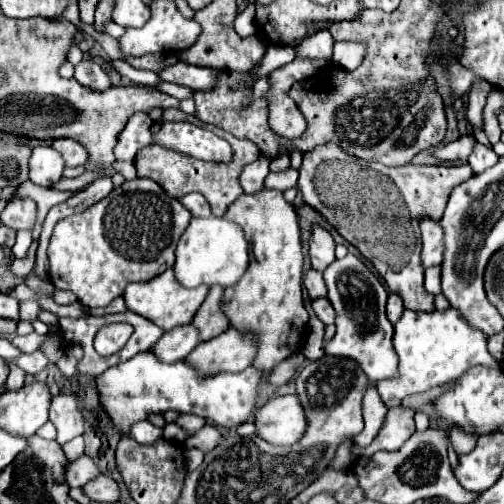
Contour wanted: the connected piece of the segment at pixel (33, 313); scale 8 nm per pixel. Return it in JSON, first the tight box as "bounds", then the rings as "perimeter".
{"bounds":[21,299,39,321],"perimeter":[[[27,299],[27,301],[21,301],[21,315],[27,319],[27,321],[35,321],[37,319],[37,313],[39,313],[39,303],[35,299]]]}

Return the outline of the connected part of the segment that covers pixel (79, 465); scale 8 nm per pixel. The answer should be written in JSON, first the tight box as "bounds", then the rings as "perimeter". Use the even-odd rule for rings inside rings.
{"bounds":[67,455,101,487],"perimeter":[[[81,455],[77,461],[73,461],[69,467],[67,467],[67,483],[71,487],[83,487],[87,481],[99,477],[101,471],[99,467],[95,465],[95,461],[87,455]]]}

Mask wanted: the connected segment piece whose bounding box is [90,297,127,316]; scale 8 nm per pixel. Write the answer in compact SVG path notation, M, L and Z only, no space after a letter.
M117 297L111 305L107 305L107 307L103 308L93 308L90 309L90 313L94 316L103 316L106 314L114 314L121 313L121 311L125 311L127 307L125 307L125 301L123 301L123 297Z

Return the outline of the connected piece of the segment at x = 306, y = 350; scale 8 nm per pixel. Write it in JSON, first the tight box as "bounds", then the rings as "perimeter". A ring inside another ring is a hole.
{"bounds":[301,317,325,361],"perimeter":[[[311,317],[309,319],[309,333],[305,337],[305,345],[301,351],[309,361],[315,361],[321,355],[325,355],[323,353],[323,333],[325,333],[325,325],[317,317]]]}

